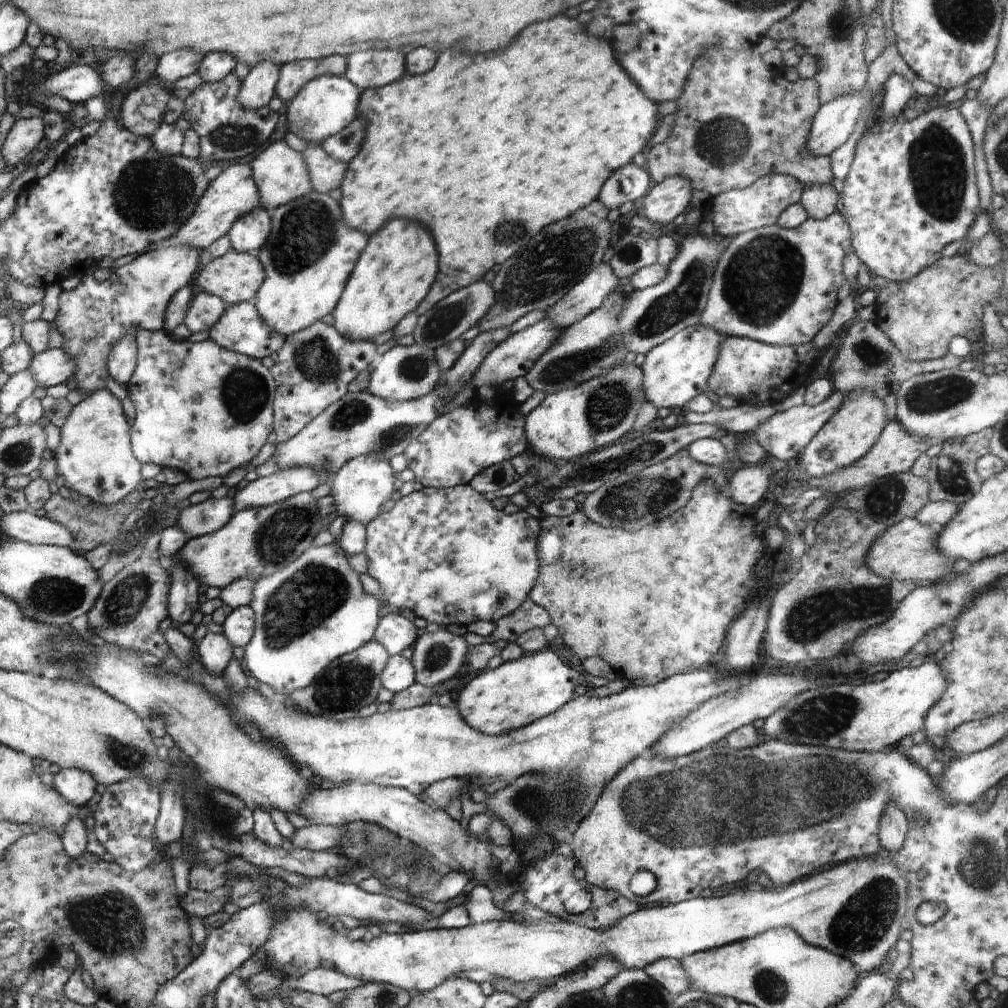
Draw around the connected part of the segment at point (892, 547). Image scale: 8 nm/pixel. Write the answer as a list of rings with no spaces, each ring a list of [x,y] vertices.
[[[903,518],[890,525],[874,541],[867,554],[867,565],[880,578],[897,581],[929,580],[938,581],[942,577],[953,575],[950,569],[954,563],[942,555],[933,545],[939,527],[928,525],[914,518]]]

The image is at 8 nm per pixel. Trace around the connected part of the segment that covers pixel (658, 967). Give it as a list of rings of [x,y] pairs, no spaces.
[[[658,959],[646,965],[642,970],[666,990],[670,990],[674,996],[690,989],[688,977],[679,960]]]

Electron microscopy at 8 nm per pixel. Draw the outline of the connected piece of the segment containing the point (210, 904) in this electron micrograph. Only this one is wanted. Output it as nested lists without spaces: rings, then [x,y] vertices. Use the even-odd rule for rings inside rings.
[[[229,884],[222,889],[210,892],[190,888],[179,899],[179,903],[188,916],[203,919],[222,910],[224,904],[229,900],[229,890]]]

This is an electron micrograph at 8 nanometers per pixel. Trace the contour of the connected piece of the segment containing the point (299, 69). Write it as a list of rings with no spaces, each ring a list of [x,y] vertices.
[[[328,56],[320,59],[304,59],[282,65],[275,96],[288,104],[298,91],[314,77],[322,75],[346,76],[347,60],[344,56]]]

